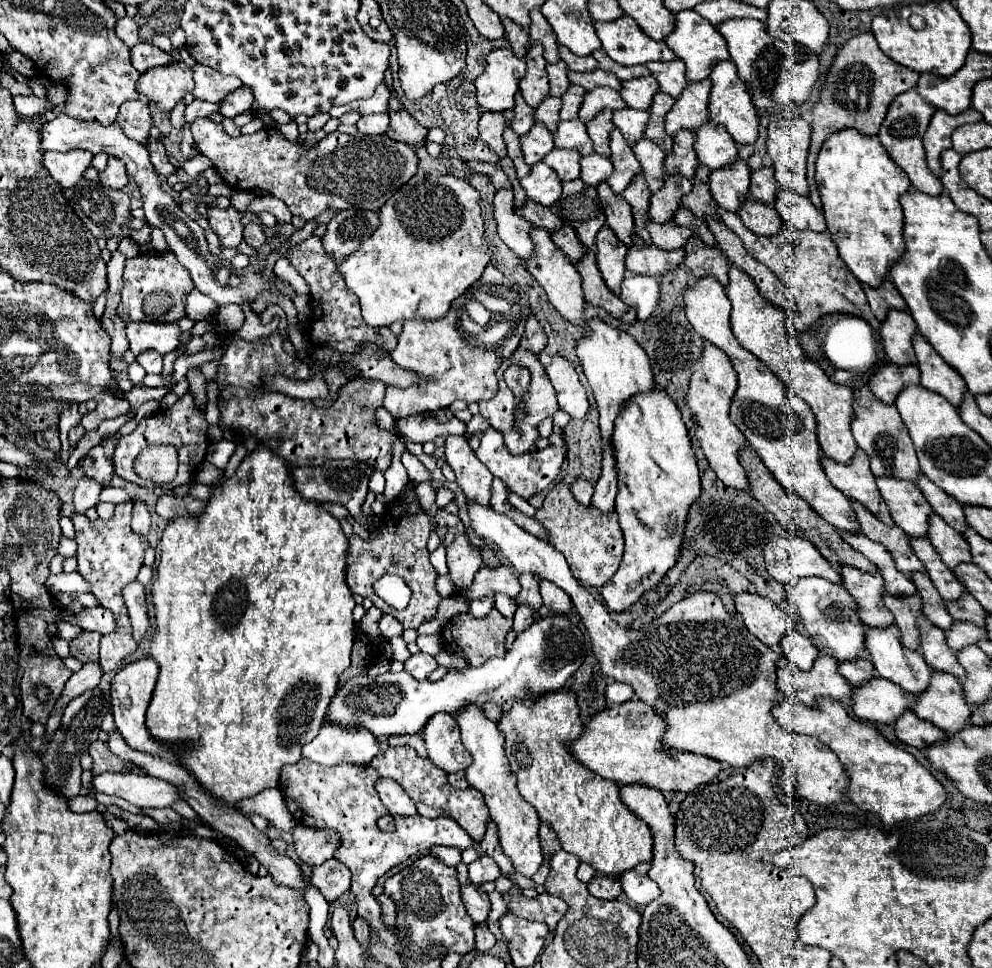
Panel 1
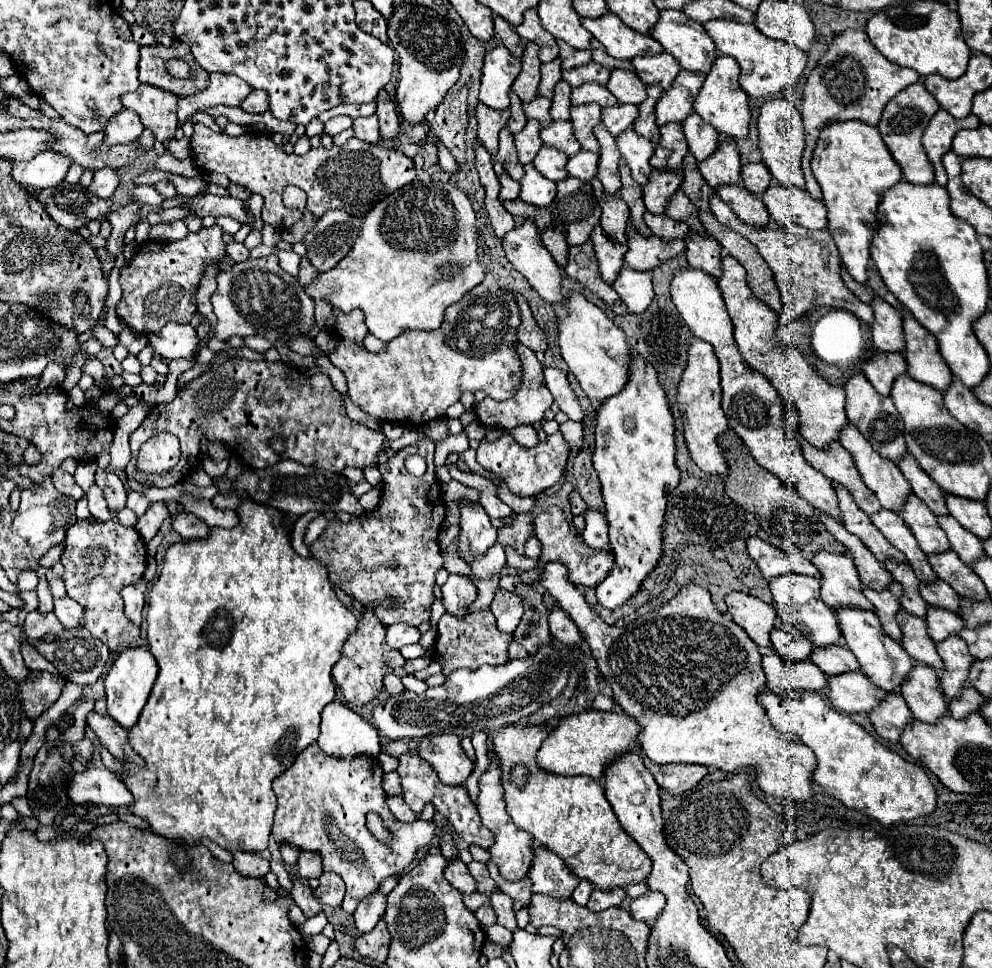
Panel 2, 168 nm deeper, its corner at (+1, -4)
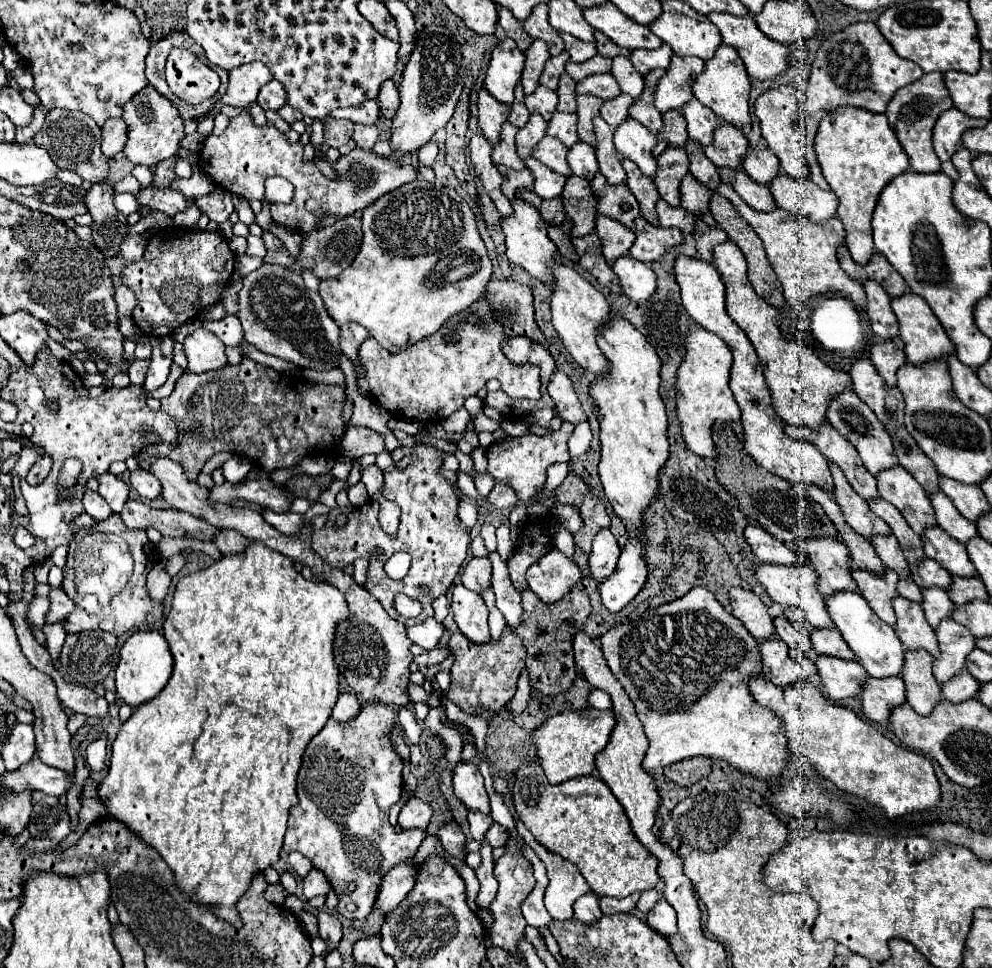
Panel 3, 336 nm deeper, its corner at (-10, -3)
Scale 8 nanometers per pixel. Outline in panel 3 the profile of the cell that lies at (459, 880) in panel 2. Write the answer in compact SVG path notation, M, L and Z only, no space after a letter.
M454 820L444 822L444 824L438 828L438 838L440 838L440 842L442 842L442 846L446 848L448 854L458 856L458 858L464 858L464 856L466 856L466 852L462 850L464 844L466 844L466 838L464 838L460 826L458 826Z

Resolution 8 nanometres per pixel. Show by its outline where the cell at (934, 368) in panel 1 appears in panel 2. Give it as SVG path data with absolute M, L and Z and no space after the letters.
M905 315L903 319L905 327L905 359L907 359L907 373L925 385L931 385L937 391L947 391L949 383L953 381L953 375L949 367L943 363L943 357L937 349L937 339L919 325L911 315Z

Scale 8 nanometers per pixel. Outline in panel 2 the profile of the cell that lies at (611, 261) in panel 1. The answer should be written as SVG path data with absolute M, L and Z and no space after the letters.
M597 225L591 233L591 243L595 247L595 255L597 255L597 261L599 261L599 271L601 271L601 277L605 279L605 283L613 283L623 267L623 259L625 259L625 251L627 251L627 245L623 243L617 243L615 239L609 239L603 231L601 225Z

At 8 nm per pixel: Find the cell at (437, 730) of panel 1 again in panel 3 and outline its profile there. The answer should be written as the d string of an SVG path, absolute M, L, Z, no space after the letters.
M456 764L452 770L454 794L470 810L490 814L490 798L484 788L484 778L476 764Z

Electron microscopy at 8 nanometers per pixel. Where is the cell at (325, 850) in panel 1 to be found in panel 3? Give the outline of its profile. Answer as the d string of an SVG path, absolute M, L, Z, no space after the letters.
M312 868L310 872L308 872L308 876L304 878L304 898L306 900L310 900L310 898L314 898L314 896L320 896L320 894L328 894L330 892L330 884L328 884L328 880L326 880L326 876L324 874L320 874L320 870L316 870L316 868Z

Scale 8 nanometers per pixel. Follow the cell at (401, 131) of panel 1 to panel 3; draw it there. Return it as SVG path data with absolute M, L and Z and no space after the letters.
M392 80L384 82L384 86L380 86L380 94L378 94L376 100L378 100L378 104L380 104L380 112L390 120L390 118L396 114L398 106L400 106L398 88L394 86Z

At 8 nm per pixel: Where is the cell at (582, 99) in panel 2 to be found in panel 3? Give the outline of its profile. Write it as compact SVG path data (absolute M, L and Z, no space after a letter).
M602 72L602 74L592 74L580 80L576 84L576 94L594 94L602 100L610 100L620 94L620 88L610 72Z

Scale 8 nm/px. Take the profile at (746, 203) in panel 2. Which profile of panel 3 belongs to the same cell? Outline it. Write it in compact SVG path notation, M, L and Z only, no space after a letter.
M720 168L720 178L726 184L732 184L734 190L742 196L742 200L752 206L754 210L760 212L770 212L776 208L776 202L772 198L772 192L768 188L768 184L758 184L752 182L752 178L748 178L748 174L744 174L744 170L728 170L728 168Z

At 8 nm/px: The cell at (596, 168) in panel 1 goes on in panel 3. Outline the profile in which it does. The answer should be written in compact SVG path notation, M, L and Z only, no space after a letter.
M576 142L570 150L568 150L568 166L572 170L574 176L582 176L586 180L592 180L594 174L598 172L598 162L596 162L596 154L594 154L594 146L584 144L584 142Z

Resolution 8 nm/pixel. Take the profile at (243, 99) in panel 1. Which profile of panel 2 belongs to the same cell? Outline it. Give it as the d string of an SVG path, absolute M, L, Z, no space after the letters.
M251 91L239 107L247 113L265 113L269 109L269 97L265 91Z

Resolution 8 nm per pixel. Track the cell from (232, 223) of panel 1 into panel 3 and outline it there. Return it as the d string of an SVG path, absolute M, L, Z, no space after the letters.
M168 226L158 230L144 256L128 262L122 272L122 284L136 294L136 308L132 318L146 336L170 336L178 326L194 320L206 306L222 300L226 280L234 272L234 254L220 232L192 230Z

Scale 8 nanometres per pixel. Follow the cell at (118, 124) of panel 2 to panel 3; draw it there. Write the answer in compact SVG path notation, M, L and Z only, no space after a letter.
M110 118L108 122L104 122L102 126L102 154L112 158L114 154L122 152L124 144L126 144L126 126L122 118Z

